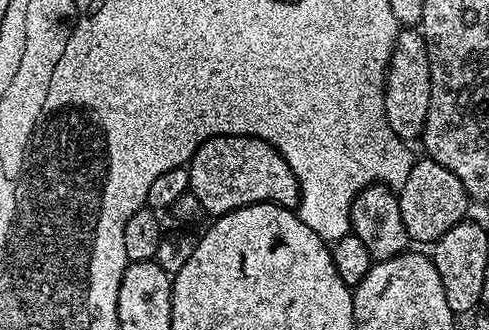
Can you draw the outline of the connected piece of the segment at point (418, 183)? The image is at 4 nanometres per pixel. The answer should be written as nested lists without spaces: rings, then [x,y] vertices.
[[[429,157],[415,160],[412,172],[404,185],[398,189],[397,196],[405,232],[416,245],[436,243],[452,225],[465,220],[465,213],[470,205],[469,195],[464,185],[461,185],[460,179]]]

